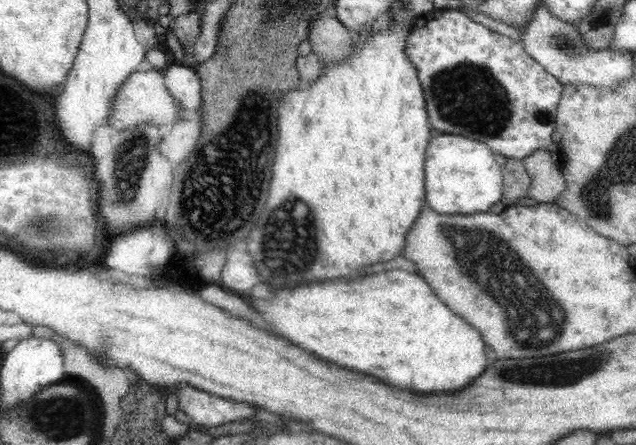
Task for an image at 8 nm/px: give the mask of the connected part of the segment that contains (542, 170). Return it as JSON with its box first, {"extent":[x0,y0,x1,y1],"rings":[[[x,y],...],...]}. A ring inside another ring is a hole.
{"extent":[521,149,566,203],"rings":[[[538,149],[521,160],[530,178],[528,196],[538,203],[554,202],[566,185],[554,153]]]}

